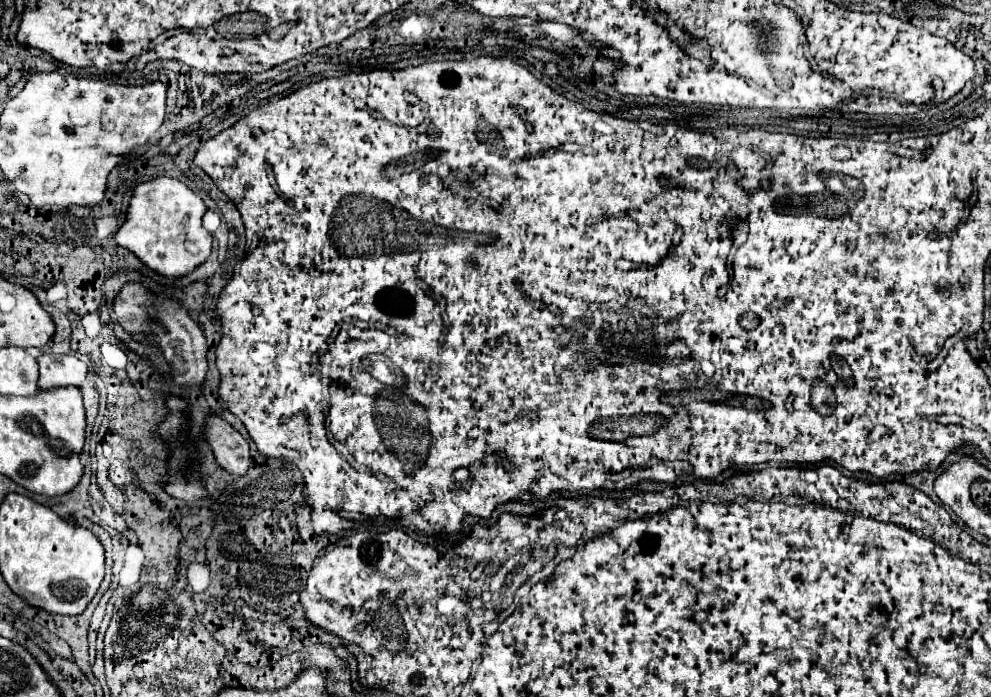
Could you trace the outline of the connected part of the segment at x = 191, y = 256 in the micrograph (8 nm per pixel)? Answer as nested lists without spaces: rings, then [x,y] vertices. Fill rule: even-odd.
[[[168,176],[152,178],[132,190],[126,220],[114,240],[134,252],[148,268],[172,278],[184,276],[210,256],[212,234],[202,226],[204,212],[204,200],[184,182]]]

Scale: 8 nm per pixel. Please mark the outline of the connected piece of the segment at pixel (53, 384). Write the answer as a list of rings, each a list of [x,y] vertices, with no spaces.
[[[42,354],[38,358],[40,364],[40,378],[38,388],[50,390],[60,386],[82,386],[88,374],[86,362],[78,360],[76,356],[56,356],[56,354]]]

